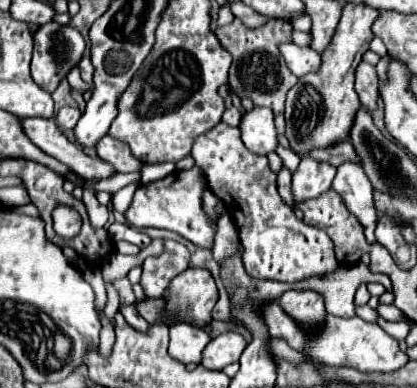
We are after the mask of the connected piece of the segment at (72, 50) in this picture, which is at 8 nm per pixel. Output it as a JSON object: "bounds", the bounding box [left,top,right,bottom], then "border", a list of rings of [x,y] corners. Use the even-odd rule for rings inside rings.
{"bounds":[30,21,86,93],"border":[[[50,21],[50,23],[42,25],[42,27],[36,31],[34,41],[36,41],[36,43],[34,43],[34,57],[32,57],[32,63],[30,63],[32,79],[34,79],[34,83],[36,83],[38,87],[42,87],[44,91],[54,93],[56,87],[60,85],[60,81],[66,77],[66,73],[68,73],[74,65],[78,65],[78,61],[80,61],[80,57],[82,57],[82,53],[84,53],[84,47],[86,47],[84,37],[82,37],[76,29],[72,29],[72,27],[68,27],[68,25],[58,25],[58,23]]]}

